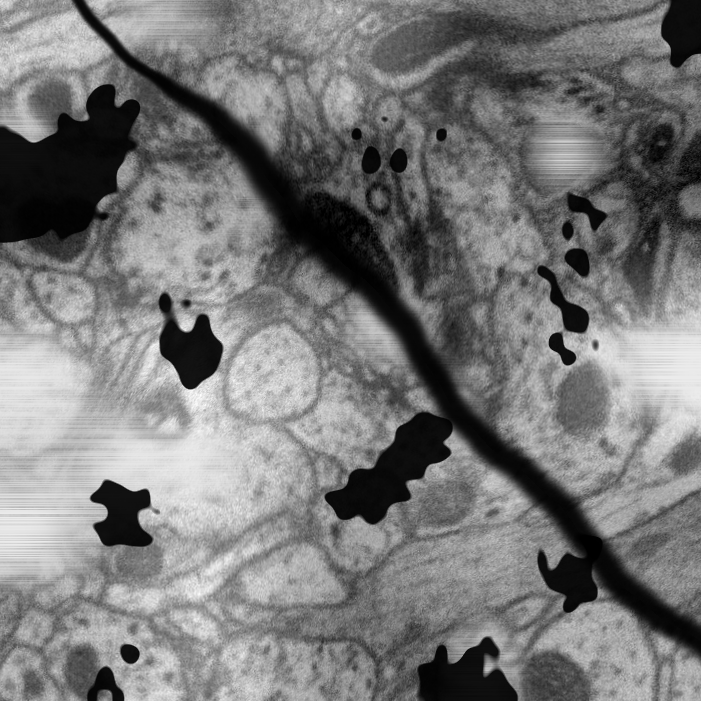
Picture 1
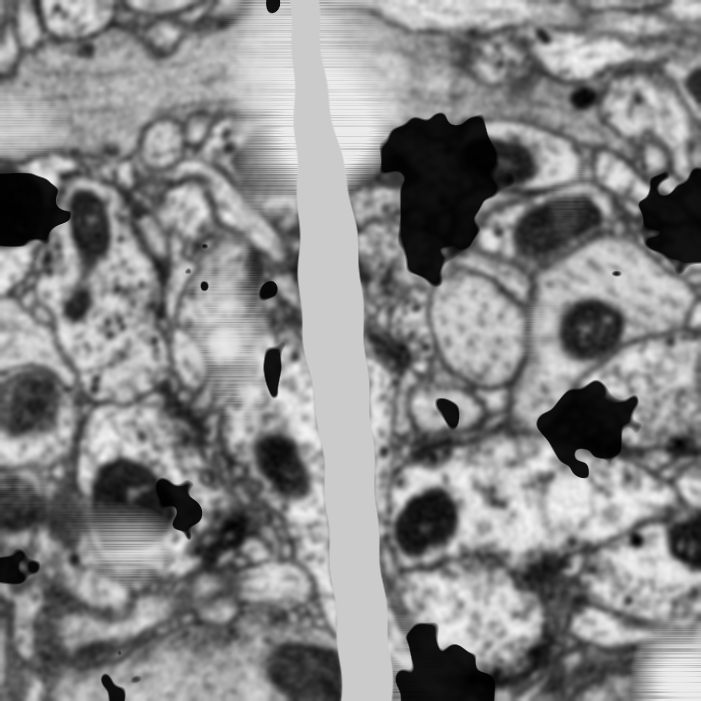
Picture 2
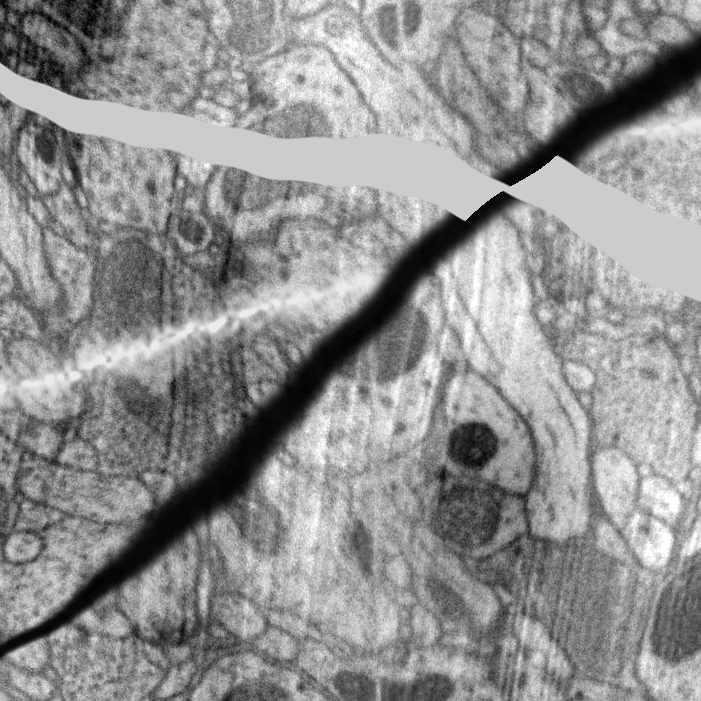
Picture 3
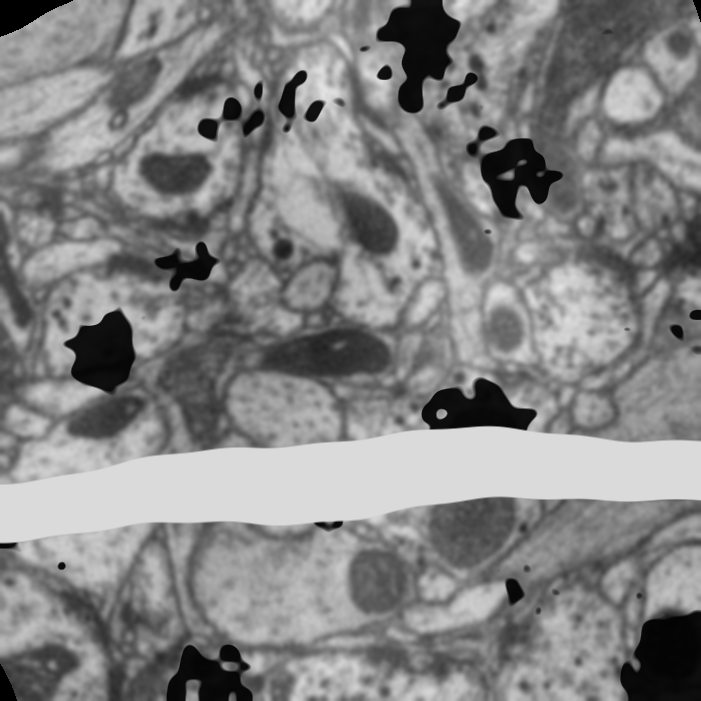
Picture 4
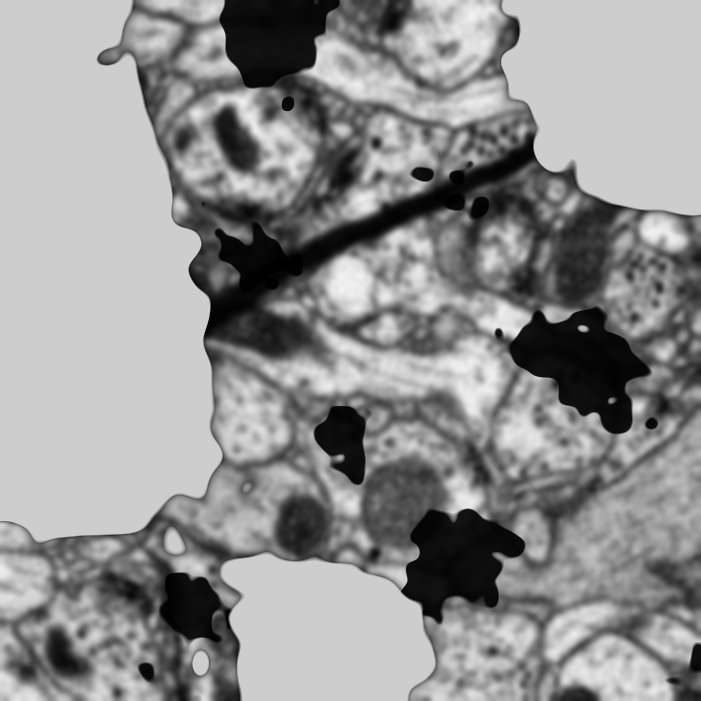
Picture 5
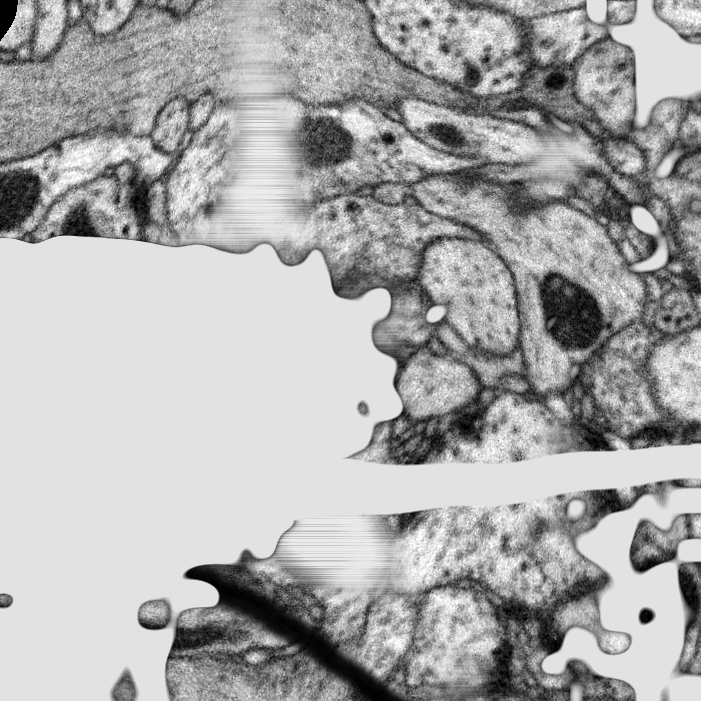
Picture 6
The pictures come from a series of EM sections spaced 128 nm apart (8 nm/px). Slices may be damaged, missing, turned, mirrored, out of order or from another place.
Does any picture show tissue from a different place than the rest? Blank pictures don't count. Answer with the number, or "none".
3

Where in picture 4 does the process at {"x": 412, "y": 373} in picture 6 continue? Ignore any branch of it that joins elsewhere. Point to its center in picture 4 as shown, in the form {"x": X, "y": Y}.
{"x": 309, "y": 290}

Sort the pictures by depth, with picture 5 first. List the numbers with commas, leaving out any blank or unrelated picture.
5, 4, 1, 6, 2

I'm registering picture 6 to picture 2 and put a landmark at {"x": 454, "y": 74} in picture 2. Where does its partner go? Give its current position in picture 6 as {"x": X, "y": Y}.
{"x": 397, "y": 55}

